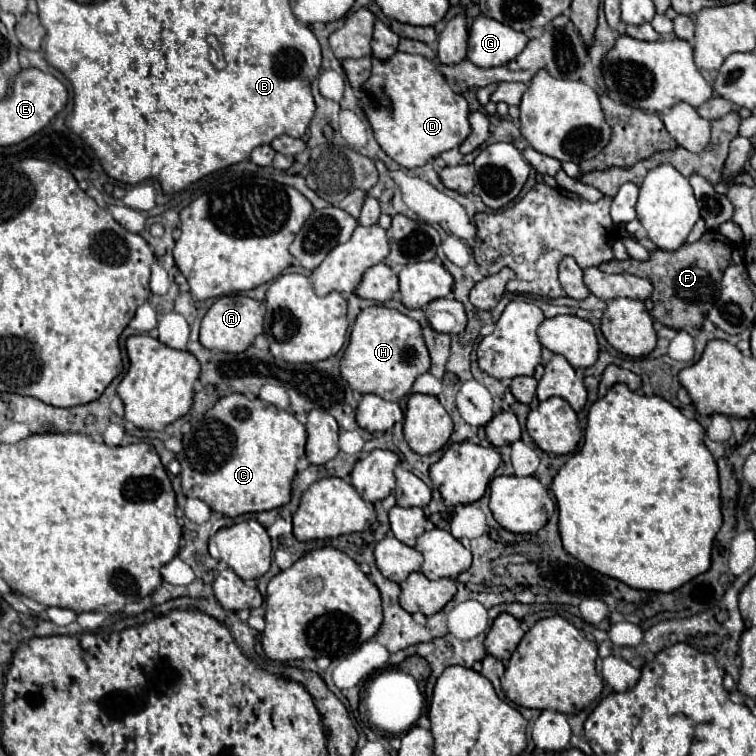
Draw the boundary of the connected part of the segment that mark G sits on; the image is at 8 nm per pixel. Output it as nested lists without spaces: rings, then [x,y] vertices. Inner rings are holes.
[[[486,15],[474,19],[468,37],[468,59],[478,67],[510,63],[526,47],[528,37]]]

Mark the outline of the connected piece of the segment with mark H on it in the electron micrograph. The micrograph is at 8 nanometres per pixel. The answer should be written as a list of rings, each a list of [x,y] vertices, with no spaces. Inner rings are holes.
[[[366,307],[354,321],[350,343],[340,361],[340,373],[358,393],[374,393],[386,401],[400,401],[410,393],[418,375],[430,369],[430,355],[422,339],[420,323],[396,309]]]

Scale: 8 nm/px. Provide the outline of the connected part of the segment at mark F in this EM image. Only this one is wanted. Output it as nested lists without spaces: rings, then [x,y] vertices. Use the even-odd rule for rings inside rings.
[[[706,231],[696,243],[682,245],[676,251],[656,251],[650,255],[648,261],[612,259],[608,263],[602,263],[598,269],[604,273],[632,273],[652,281],[652,317],[666,327],[684,329],[696,337],[702,329],[708,311],[720,295],[720,281],[724,269],[730,265],[730,253],[732,243],[726,237],[722,237],[718,231]]]

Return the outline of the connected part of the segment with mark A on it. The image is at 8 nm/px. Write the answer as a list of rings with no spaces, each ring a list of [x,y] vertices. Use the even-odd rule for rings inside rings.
[[[226,295],[220,297],[204,315],[202,327],[200,327],[200,343],[206,349],[216,349],[224,353],[242,353],[252,345],[256,335],[262,333],[262,321],[264,321],[266,307],[262,301],[244,297],[244,295]]]

